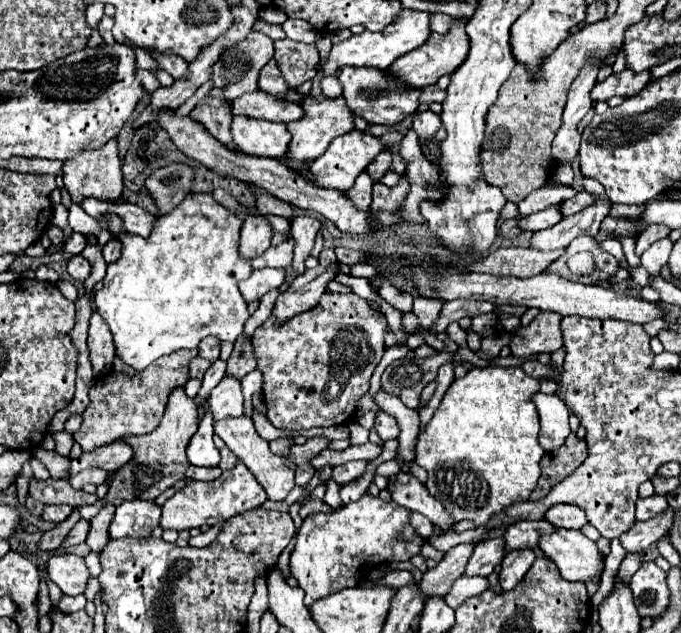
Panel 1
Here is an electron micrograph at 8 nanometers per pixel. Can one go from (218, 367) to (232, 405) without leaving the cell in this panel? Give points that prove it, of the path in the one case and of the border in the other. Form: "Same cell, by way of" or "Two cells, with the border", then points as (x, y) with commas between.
Two cells, with the border (200, 407), (210, 396), (212, 389), (225, 376)

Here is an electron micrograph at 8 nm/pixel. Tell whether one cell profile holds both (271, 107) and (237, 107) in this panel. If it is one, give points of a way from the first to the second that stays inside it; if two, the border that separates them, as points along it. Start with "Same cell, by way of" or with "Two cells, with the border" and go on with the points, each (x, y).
Same cell, by way of (269, 106)

